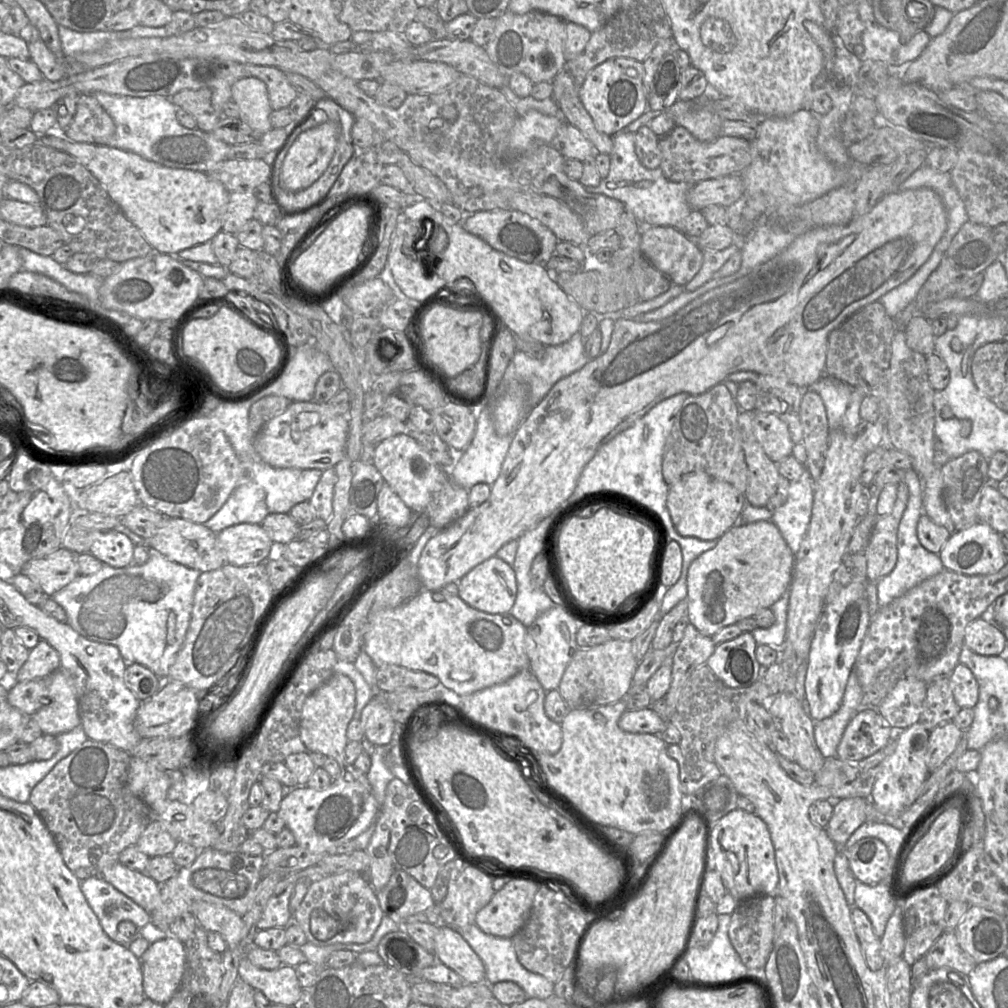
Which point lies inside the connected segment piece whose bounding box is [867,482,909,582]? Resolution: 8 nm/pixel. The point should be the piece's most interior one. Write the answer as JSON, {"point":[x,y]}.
{"point":[882,553]}

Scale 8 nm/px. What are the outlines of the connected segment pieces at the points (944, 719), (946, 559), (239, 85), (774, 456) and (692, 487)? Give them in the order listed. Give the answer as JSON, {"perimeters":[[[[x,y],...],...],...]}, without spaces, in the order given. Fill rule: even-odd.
{"perimeters":[[[[942,677],[930,682],[918,723],[926,730],[946,724],[958,714],[960,707],[955,702],[949,677]]],[[[983,522],[955,532],[939,556],[945,569],[964,575],[990,575],[1007,561],[1002,554],[999,533]]],[[[255,77],[242,78],[231,87],[231,99],[238,105],[239,119],[262,134],[272,129],[268,91],[265,83]]],[[[756,410],[751,413],[754,434],[767,456],[773,462],[779,463],[792,455],[795,444],[787,424],[775,414]]],[[[693,471],[683,475],[669,486],[667,508],[672,522],[681,536],[700,540],[718,540],[726,531],[740,522],[746,505],[744,494],[728,482],[715,479],[704,471]]]]}

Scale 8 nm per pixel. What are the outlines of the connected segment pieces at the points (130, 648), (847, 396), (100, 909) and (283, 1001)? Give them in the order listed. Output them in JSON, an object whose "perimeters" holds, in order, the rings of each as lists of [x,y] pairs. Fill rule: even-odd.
{"perimeters":[[[[152,552],[149,560],[142,564],[131,564],[122,568],[109,565],[91,575],[78,575],[72,582],[54,593],[50,598],[66,612],[66,623],[83,637],[116,646],[128,663],[139,663],[149,668],[161,679],[168,680],[171,666],[184,642],[193,608],[196,582],[201,572],[186,567]]],[[[823,375],[809,389],[818,393],[825,405],[829,433],[840,429],[847,434],[856,435],[862,422],[860,406],[864,396],[854,387],[836,378]]],[[[92,875],[81,880],[80,887],[90,907],[97,915],[103,930],[112,940],[127,947],[133,941],[133,939],[126,938],[118,932],[118,924],[123,920],[132,921],[139,928],[139,935],[148,940],[149,943],[173,936],[169,930],[163,931],[154,925],[151,921],[151,913],[139,906],[131,898],[120,892],[100,876],[101,875]]],[[[244,956],[240,960],[238,974],[239,979],[260,990],[271,1004],[292,1007],[300,998],[302,987],[295,968],[291,966],[266,970],[253,965]]]]}

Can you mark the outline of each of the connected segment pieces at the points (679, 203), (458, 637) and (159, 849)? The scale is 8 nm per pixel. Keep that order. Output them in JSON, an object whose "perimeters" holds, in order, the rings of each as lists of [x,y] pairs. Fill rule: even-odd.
{"perimeters":[[[[620,132],[612,137],[614,146],[609,155],[609,173],[597,187],[585,187],[586,192],[602,194],[622,202],[642,227],[670,226],[683,231],[684,220],[693,210],[687,202],[687,193],[692,185],[667,180],[659,167],[645,168],[635,152],[635,133]]],[[[421,589],[405,603],[370,615],[363,635],[363,650],[376,668],[397,665],[412,671],[436,676],[441,685],[458,696],[469,696],[477,691],[503,683],[524,669],[529,669],[525,635],[527,628],[510,612],[489,614],[476,610],[458,595],[440,590]]],[[[153,817],[136,847],[149,857],[170,855],[176,847],[177,841],[167,832],[161,821]]]]}

